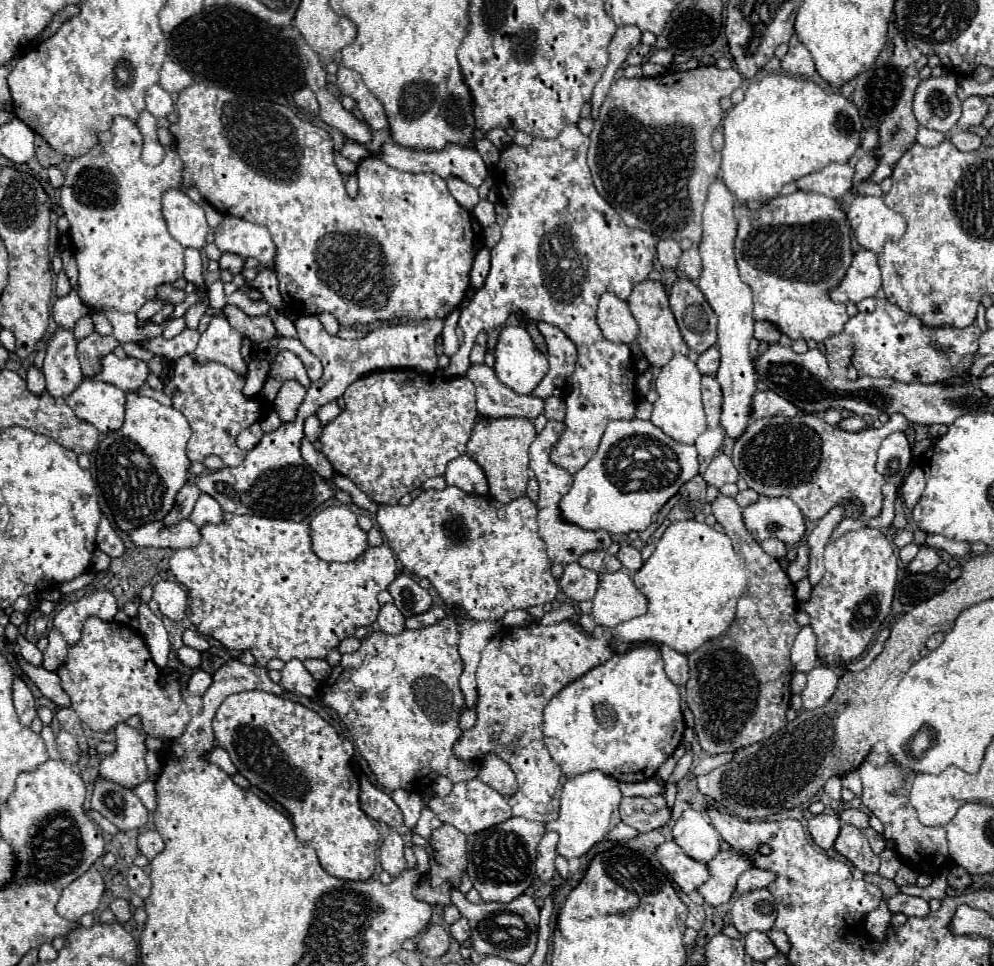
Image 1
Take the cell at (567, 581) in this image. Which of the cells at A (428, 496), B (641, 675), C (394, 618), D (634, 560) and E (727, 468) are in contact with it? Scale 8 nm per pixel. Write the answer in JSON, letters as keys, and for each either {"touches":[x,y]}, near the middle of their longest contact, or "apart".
{"A":{"touches":[559,587]},"B":"apart","C":"apart","D":"apart","E":"apart"}

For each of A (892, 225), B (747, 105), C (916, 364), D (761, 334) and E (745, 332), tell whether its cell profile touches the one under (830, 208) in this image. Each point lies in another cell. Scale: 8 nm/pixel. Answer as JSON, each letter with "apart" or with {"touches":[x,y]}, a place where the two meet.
{"A":{"touches":[848,224]},"B":{"touches":[757,207]},"C":{"touches":[838,333]},"D":{"touches":[772,323]},"E":{"touches":[736,263]}}

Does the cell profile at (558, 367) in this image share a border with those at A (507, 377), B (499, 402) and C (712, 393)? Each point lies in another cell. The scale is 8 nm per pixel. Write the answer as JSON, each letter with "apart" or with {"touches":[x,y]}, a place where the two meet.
{"A":{"touches":[546,372]},"B":{"touches":[536,396]},"C":"apart"}

